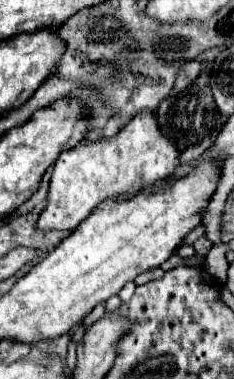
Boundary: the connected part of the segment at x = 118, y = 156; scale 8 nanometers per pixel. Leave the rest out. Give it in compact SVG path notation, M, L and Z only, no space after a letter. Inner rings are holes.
M151 112L137 114L113 138L93 144L79 144L65 150L53 168L45 208L37 220L37 230L73 230L77 228L99 204L109 198L129 196L151 188L167 178L179 166L177 148L161 136L159 126Z

